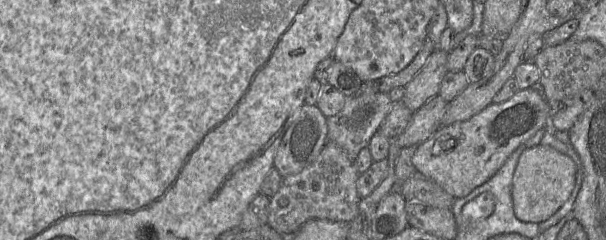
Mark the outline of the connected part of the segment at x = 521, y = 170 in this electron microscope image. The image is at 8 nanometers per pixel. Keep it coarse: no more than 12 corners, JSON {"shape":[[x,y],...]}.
{"shape":[[541,144],[525,149],[511,197],[522,222],[549,219],[570,197],[576,164]]}

